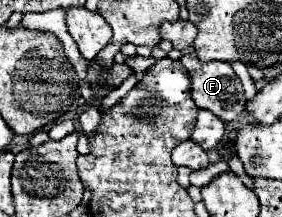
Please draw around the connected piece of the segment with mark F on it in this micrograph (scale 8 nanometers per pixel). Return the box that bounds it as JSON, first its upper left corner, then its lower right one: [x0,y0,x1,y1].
[181,55,245,121]

